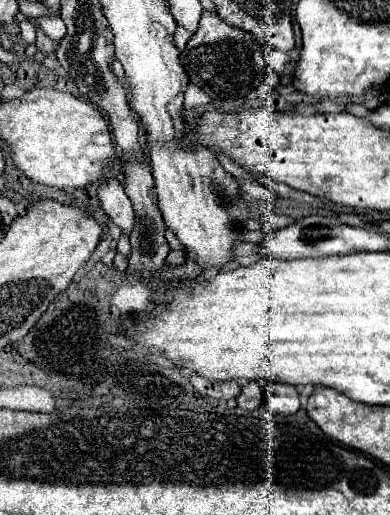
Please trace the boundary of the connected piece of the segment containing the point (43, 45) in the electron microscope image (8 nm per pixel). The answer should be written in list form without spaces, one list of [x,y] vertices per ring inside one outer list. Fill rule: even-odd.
[[[35,26],[37,28],[36,41],[35,45],[37,45],[37,49],[39,51],[43,51],[43,53],[49,53],[49,55],[53,55],[55,53],[55,47],[57,47],[57,43],[53,41],[53,39],[49,39],[47,35],[39,29],[39,26]]]

